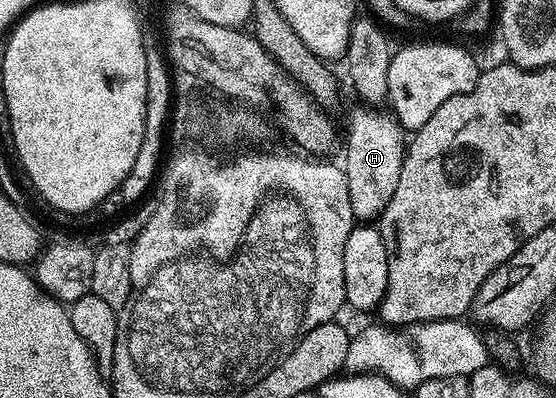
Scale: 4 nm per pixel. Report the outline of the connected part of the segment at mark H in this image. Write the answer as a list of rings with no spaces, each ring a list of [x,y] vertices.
[[[361,106],[349,112],[349,133],[344,133],[345,164],[343,171],[347,178],[347,194],[351,198],[351,210],[361,222],[373,222],[391,202],[395,186],[399,182],[399,170],[403,170],[403,158],[407,147],[407,133],[388,111],[380,112],[377,106]]]

